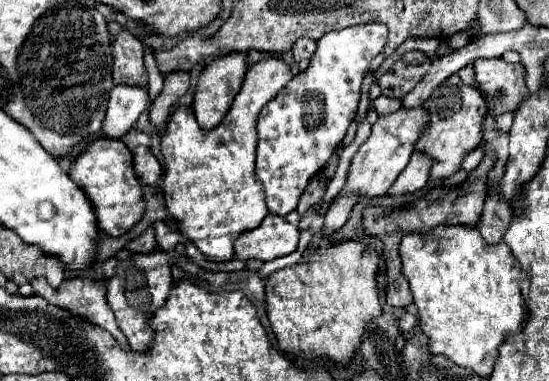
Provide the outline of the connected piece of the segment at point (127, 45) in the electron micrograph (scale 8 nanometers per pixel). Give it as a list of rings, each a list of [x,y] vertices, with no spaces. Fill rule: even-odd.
[[[119,34],[113,44],[113,82],[147,88],[149,78],[143,64],[143,54],[145,48],[133,34]]]

